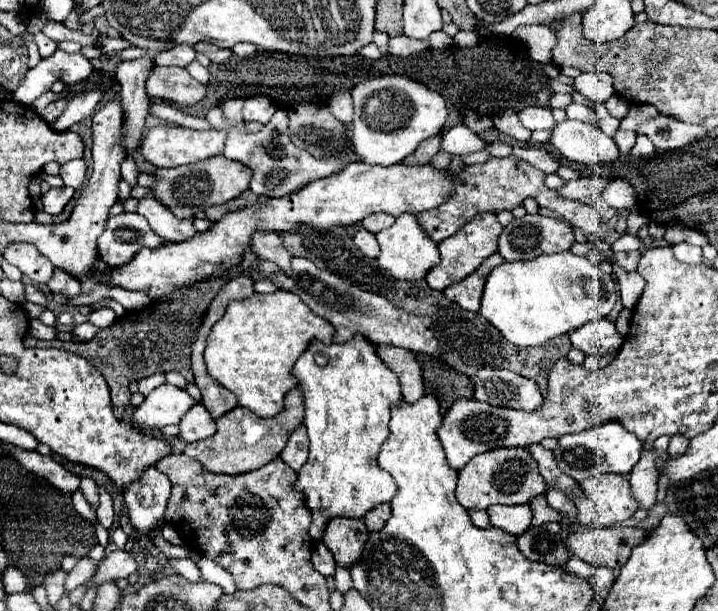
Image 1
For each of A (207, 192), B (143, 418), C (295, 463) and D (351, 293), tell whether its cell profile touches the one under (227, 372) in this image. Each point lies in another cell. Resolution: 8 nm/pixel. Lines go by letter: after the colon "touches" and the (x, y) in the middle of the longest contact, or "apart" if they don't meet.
A: apart
B: apart
C: apart
D: touches (311, 310)

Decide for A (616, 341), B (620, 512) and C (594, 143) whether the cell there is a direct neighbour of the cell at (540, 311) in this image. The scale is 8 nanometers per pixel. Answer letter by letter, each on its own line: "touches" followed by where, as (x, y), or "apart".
A: touches (586, 323)
B: apart
C: apart

